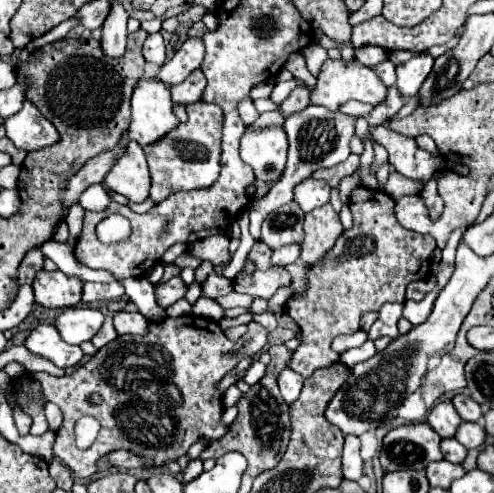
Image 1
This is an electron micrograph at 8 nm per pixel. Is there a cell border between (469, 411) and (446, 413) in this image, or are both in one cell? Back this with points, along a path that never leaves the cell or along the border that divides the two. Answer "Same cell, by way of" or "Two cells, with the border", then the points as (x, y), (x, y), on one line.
Two cells, with the border (452, 401), (452, 404), (454, 404), (454, 406), (456, 407), (456, 410), (458, 411), (458, 414), (460, 415), (460, 418), (462, 418), (463, 421)

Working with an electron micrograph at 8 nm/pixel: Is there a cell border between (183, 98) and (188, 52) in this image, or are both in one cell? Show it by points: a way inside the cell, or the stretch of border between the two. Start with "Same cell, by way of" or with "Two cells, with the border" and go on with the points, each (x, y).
Two cells, with the border (170, 87), (181, 84), (192, 72), (201, 69)

